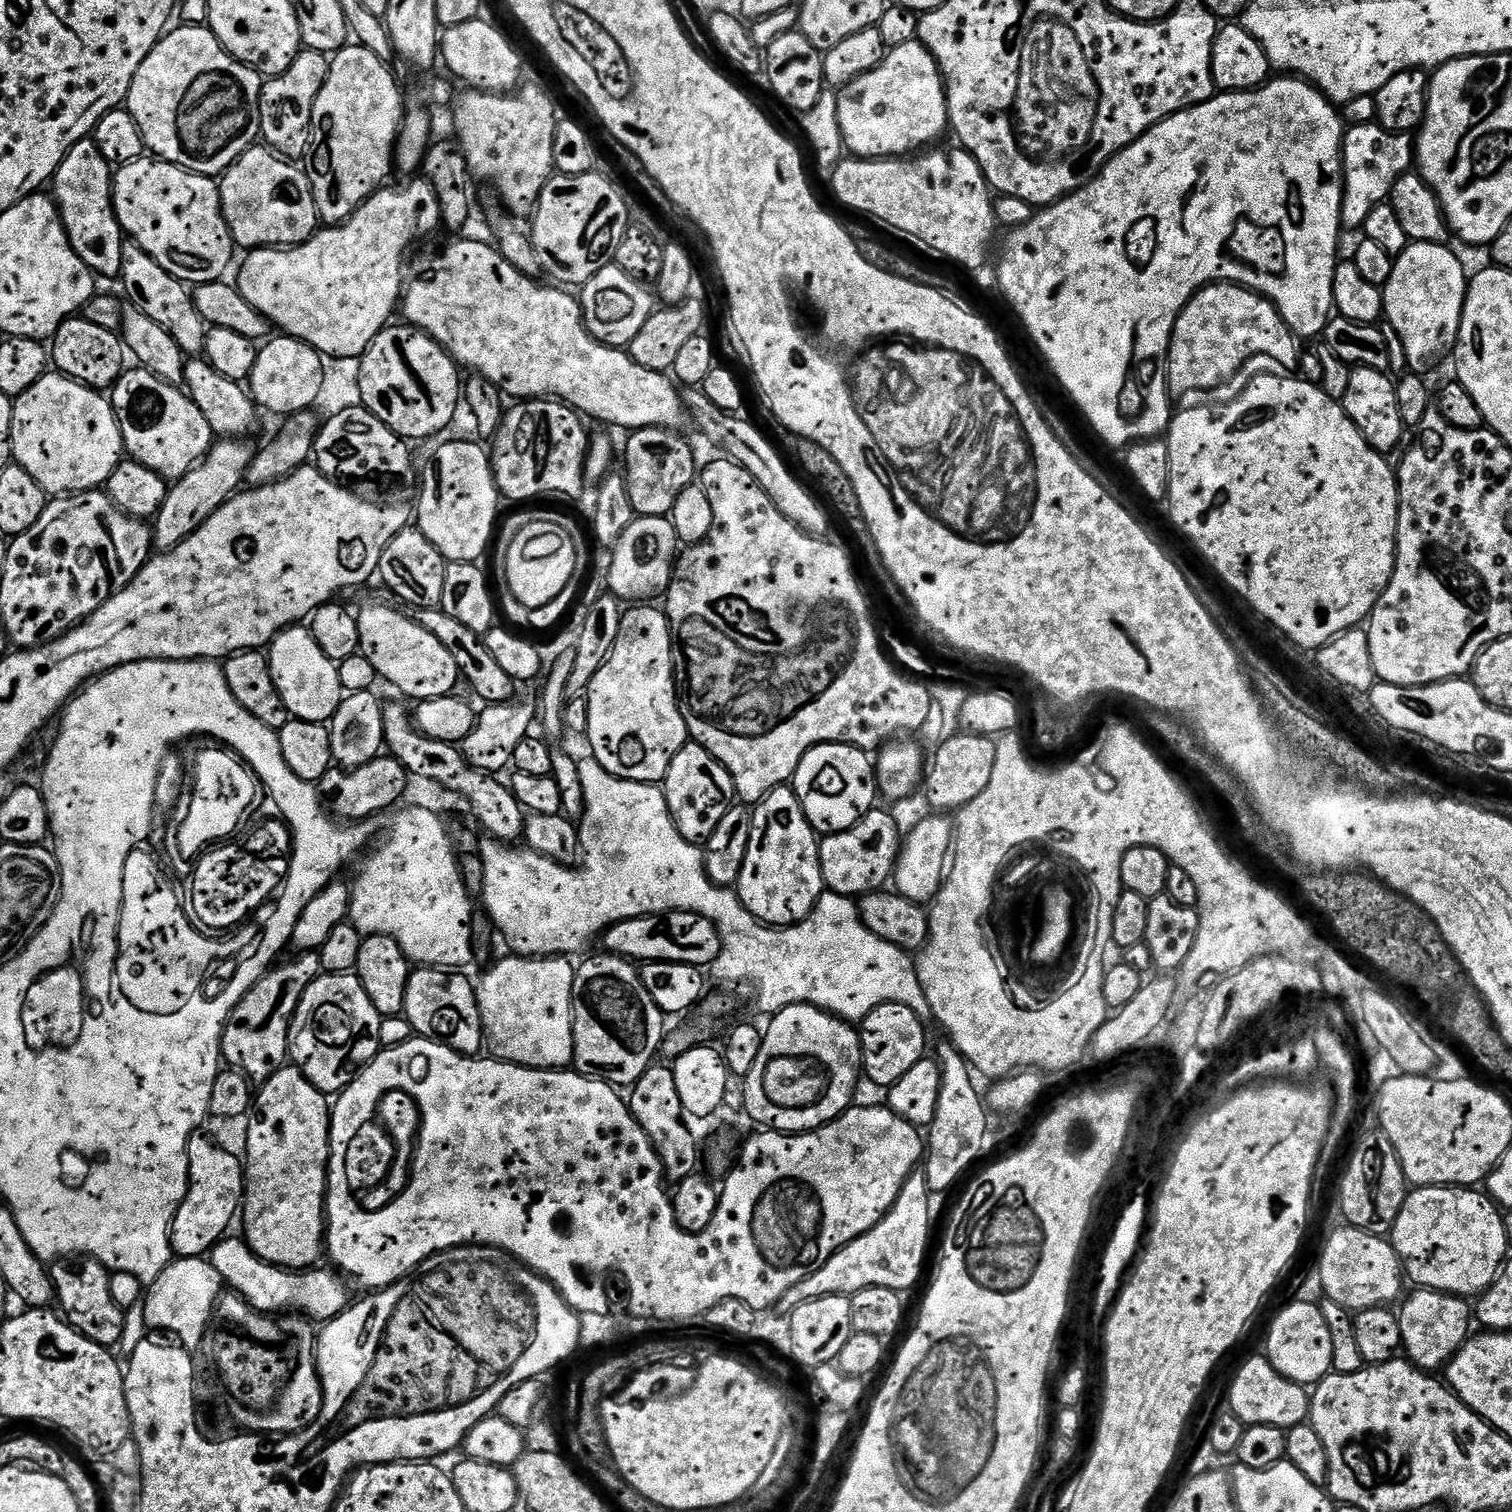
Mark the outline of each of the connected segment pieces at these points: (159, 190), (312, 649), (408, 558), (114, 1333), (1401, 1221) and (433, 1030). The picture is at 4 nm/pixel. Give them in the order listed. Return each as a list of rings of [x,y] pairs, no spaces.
[[[141,158],[115,169],[112,206],[116,209],[116,217],[125,237],[142,246],[142,250],[146,250],[146,254],[150,254],[150,258],[162,266],[162,270],[184,281],[185,285],[209,284],[227,277],[234,245],[228,223],[222,214],[220,185],[213,177],[188,172],[159,158]]]
[[[304,626],[284,629],[272,641],[267,657],[278,694],[282,694],[282,702],[286,702],[289,713],[295,719],[306,722],[322,724],[331,721],[346,693],[342,682],[338,682],[337,661],[322,654],[322,646],[314,642],[311,631]]]
[[[409,526],[394,534],[394,538],[390,538],[390,546],[382,550],[378,580],[402,603],[409,604],[409,609],[439,608],[442,590],[446,586],[448,566],[449,561],[444,559],[438,546],[434,546],[434,542],[430,542],[430,538],[426,538],[426,534],[422,534],[419,527]]]
[[[73,1256],[71,1258],[61,1258],[51,1265],[52,1283],[56,1286],[58,1304],[64,1307],[62,1311],[63,1319],[67,1320],[72,1327],[78,1329],[90,1342],[101,1344],[104,1348],[113,1349],[119,1345],[124,1337],[124,1322],[126,1319],[125,1309],[114,1302],[114,1297],[110,1294],[110,1272],[104,1265],[93,1260],[91,1256]]]
[[[1445,1186],[1442,1188],[1416,1188],[1409,1191],[1408,1197],[1404,1200],[1402,1210],[1398,1214],[1398,1218],[1394,1222],[1390,1233],[1390,1243],[1394,1251],[1400,1255],[1402,1261],[1402,1271],[1409,1281],[1412,1280],[1424,1290],[1431,1290],[1434,1292],[1449,1292],[1452,1296],[1459,1296],[1461,1298],[1476,1298],[1480,1293],[1487,1290],[1493,1282],[1496,1281],[1496,1276],[1500,1273],[1501,1268],[1504,1267],[1504,1261],[1509,1259],[1510,1242],[1506,1238],[1506,1226],[1504,1225],[1504,1216],[1501,1209],[1498,1207],[1495,1200],[1491,1196],[1485,1194],[1483,1191],[1477,1190],[1472,1186]]]
[[[423,966],[417,967],[415,971],[411,973],[408,977],[408,985],[406,986],[406,1002],[404,1003],[404,1011],[402,1013],[403,1019],[406,1021],[408,1019],[408,1024],[413,1028],[415,1035],[417,1037],[423,1038],[425,1040],[436,1040],[440,1044],[445,1044],[446,1046],[450,1046],[450,1050],[454,1050],[458,1054],[462,1054],[463,1056],[476,1056],[479,1053],[479,1048],[482,1049],[486,1044],[486,1037],[484,1035],[484,1023],[480,1020],[480,1007],[478,1006],[478,1002],[476,1001],[476,990],[473,984],[473,981],[468,981],[466,977],[464,977],[465,973],[460,970],[445,970],[443,968],[425,968]]]

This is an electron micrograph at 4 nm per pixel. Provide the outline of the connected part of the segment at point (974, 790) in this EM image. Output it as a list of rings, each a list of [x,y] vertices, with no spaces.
[[[959,734],[952,736],[936,752],[936,757],[931,757],[930,767],[926,772],[926,799],[933,809],[959,810],[974,802],[986,785],[990,783],[990,774],[994,770],[994,758],[996,757],[996,740],[990,736],[973,736],[971,734]]]

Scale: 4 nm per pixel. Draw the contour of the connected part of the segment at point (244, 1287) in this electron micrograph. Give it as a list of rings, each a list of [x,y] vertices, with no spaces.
[[[223,1238],[210,1251],[214,1270],[218,1270],[221,1281],[232,1287],[231,1291],[239,1296],[249,1308],[261,1314],[283,1313],[291,1310],[303,1314],[309,1321],[327,1322],[340,1316],[350,1306],[345,1277],[331,1267],[316,1266],[308,1271],[285,1270],[276,1264],[268,1264],[250,1250],[247,1240]]]

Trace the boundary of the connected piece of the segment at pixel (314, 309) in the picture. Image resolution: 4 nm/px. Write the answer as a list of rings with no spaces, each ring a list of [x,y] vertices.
[[[423,178],[409,180],[412,181],[409,184],[402,185],[401,188],[391,188],[391,186],[381,188],[349,220],[335,226],[321,227],[316,235],[310,237],[304,244],[278,248],[258,248],[249,251],[245,255],[248,257],[245,258],[244,265],[240,268],[240,280],[238,279],[238,287],[242,298],[246,298],[246,302],[250,302],[250,306],[254,306],[254,310],[258,310],[258,314],[265,316],[273,329],[280,328],[276,330],[279,330],[283,335],[292,336],[296,340],[308,344],[316,352],[319,352],[321,357],[337,356],[335,358],[337,361],[352,362],[363,356],[364,351],[374,342],[374,338],[378,338],[381,330],[389,327],[391,320],[388,319],[401,307],[402,293],[406,288],[406,275],[404,276],[403,272],[404,255],[407,254],[408,247],[415,242],[416,235],[419,232],[428,232],[432,227],[437,227],[440,218],[440,203],[427,180]]]

